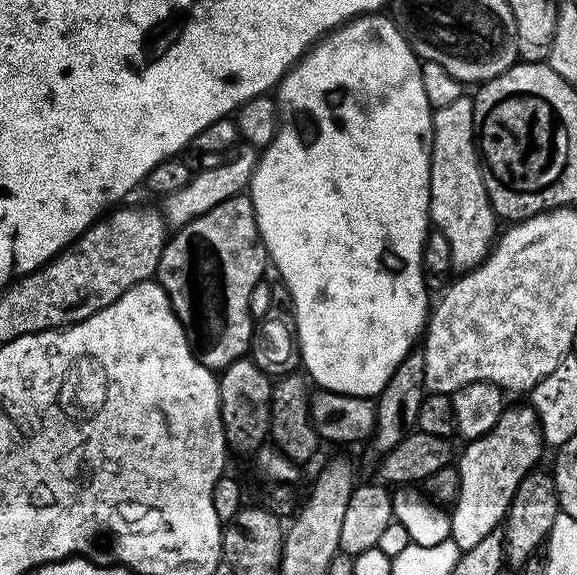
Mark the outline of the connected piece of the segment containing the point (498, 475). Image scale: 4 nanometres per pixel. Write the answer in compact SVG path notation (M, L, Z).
M526 403L516 406L515 409L503 408L498 426L492 432L485 433L483 437L478 437L465 446L462 458L458 457L456 461L460 475L460 495L450 513L450 540L457 543L459 550L465 551L476 547L476 543L480 543L480 539L484 539L488 531L503 524L506 510L516 495L517 485L539 464L537 461L542 447L544 448L544 440L539 429L538 417L534 409Z

